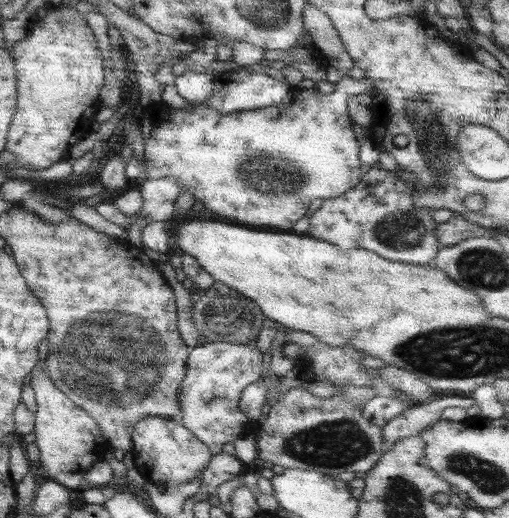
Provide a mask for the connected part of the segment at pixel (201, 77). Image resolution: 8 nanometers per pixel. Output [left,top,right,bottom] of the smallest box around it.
[173,71,217,104]

